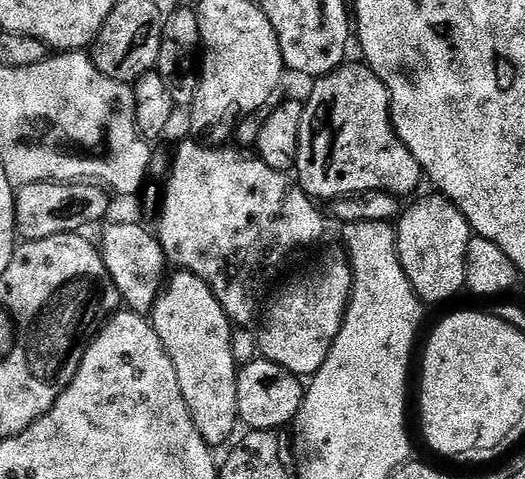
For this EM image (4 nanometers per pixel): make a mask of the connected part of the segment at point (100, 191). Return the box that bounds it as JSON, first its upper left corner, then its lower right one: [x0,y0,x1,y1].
[16,181,109,240]

